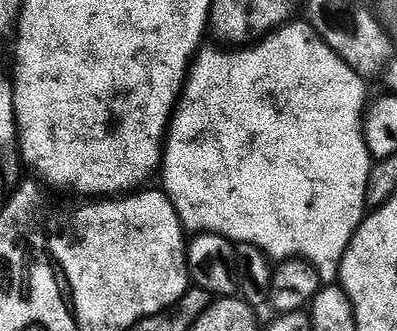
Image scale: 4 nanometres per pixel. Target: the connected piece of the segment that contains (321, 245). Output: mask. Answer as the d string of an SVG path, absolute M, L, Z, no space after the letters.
M291 20L267 32L259 40L263 41L259 43L258 49L242 47L239 48L242 49L239 53L225 53L222 49L206 47L195 56L189 71L194 75L194 81L187 77L182 95L174 107L174 115L170 119L160 166L160 178L162 177L160 185L170 202L174 204L174 210L178 212L178 218L182 220L187 230L194 229L195 234L218 233L228 238L231 243L254 245L271 259L301 259L317 271L319 282L334 283L338 281L344 251L354 237L355 231L362 226L362 219L368 212L366 188L372 164L364 132L368 96L366 97L366 85L362 82L365 81L363 74L357 69L348 67L348 63L344 63L342 56L332 51L332 47L315 31L313 25L305 20L302 20L303 22L298 20Z

